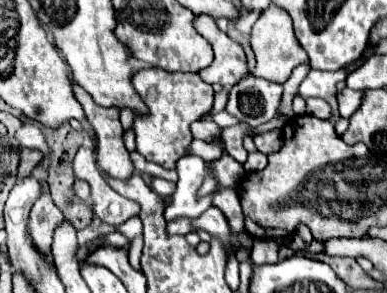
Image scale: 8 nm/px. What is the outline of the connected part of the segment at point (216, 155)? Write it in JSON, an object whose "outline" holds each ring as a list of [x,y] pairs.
{"outline":[[[198,139],[191,142],[189,153],[201,157],[205,163],[213,163],[213,161],[221,159],[221,155],[223,155],[223,151],[217,143],[207,143]]]}

